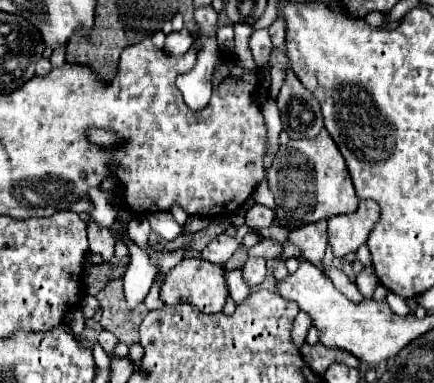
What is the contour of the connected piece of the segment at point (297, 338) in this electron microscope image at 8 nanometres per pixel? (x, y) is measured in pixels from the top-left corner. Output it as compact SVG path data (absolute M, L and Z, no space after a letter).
M298 313L296 319L294 319L294 325L292 325L292 331L290 331L290 339L292 339L292 345L296 351L302 351L302 345L304 345L304 337L310 329L310 319L308 315L304 313Z

